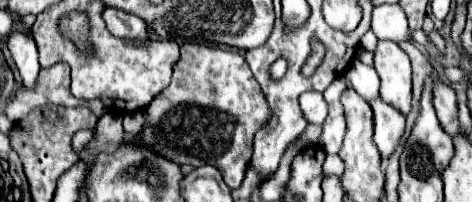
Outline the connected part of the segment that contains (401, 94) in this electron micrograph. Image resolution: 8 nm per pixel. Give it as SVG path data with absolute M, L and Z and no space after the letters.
M378 41L374 67L380 75L380 97L384 103L398 109L404 117L412 109L412 77L408 55L392 41Z

